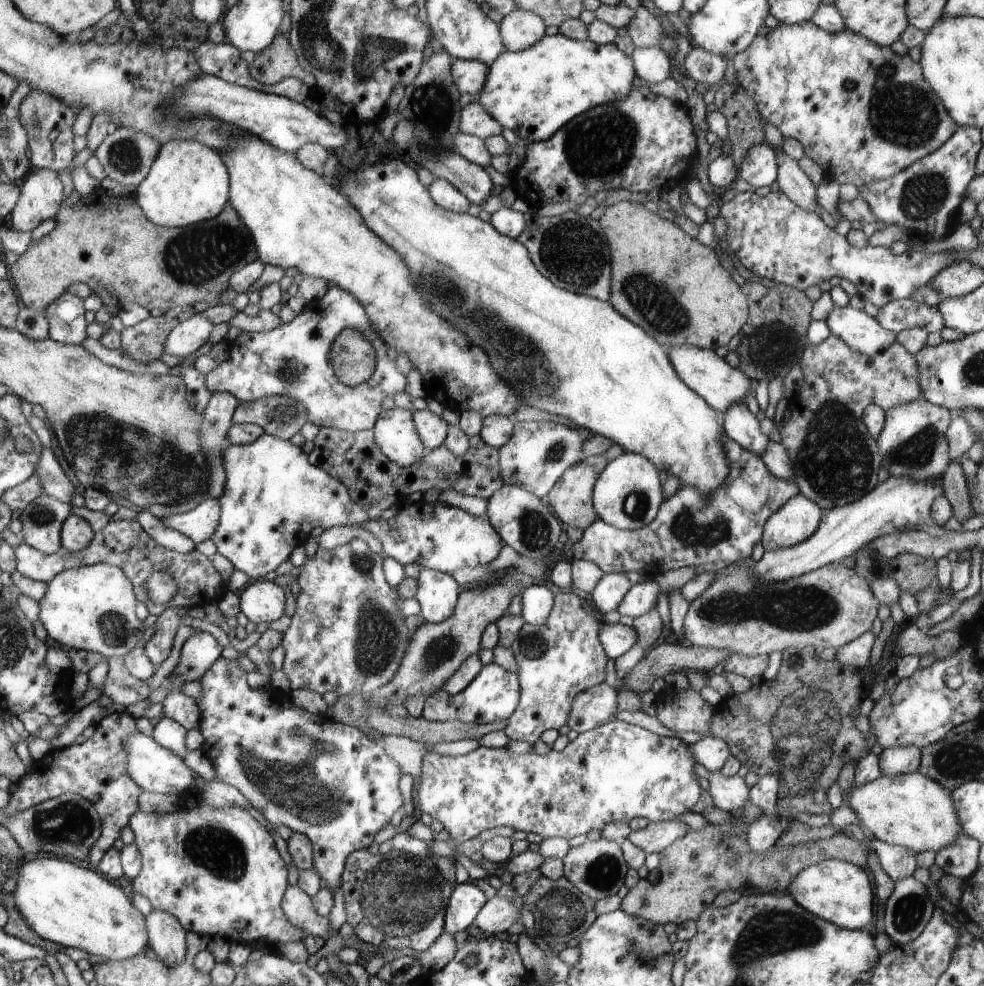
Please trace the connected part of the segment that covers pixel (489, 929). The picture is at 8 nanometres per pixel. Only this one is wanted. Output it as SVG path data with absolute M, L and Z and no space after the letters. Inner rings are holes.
M495 895L484 904L473 925L486 934L504 937L504 931L506 932L511 925L518 922L517 908L514 903L508 898Z

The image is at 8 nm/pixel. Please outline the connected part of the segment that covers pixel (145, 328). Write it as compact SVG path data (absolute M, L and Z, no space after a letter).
M209 306L176 307L169 309L158 318L149 317L135 326L125 327L121 332L122 343L119 350L126 352L127 356L134 358L138 364L148 366L150 362L160 361L164 353L166 336L183 321L195 316L198 311L206 310Z

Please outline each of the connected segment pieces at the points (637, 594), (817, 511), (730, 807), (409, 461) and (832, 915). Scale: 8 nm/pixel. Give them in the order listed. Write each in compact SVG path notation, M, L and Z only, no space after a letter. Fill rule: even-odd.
M652 578L640 584L634 584L624 596L617 610L622 617L628 616L636 619L638 616L650 612L654 606L657 606L660 591L661 588L658 582Z
M803 495L794 496L763 528L761 544L766 552L792 548L807 540L820 525L824 512Z
M714 770L710 772L708 782L708 793L713 799L713 806L732 813L748 804L749 789L740 776L722 776L720 770Z
M396 407L384 410L380 420L376 420L372 432L384 456L402 468L416 464L420 458L431 452L424 448L415 422L412 422L410 410Z
M826 860L804 870L790 886L790 896L807 912L846 930L868 928L874 918L874 892L870 878L858 865L842 860Z

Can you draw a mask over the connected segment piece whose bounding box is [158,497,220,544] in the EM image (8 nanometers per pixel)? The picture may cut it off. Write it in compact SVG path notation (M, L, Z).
M209 497L202 500L192 511L174 516L160 516L158 519L166 528L174 529L198 544L212 537L218 526L219 517L218 499Z

